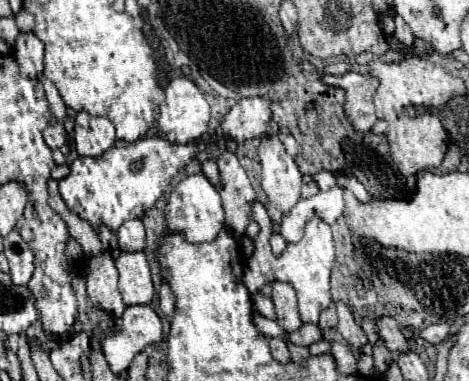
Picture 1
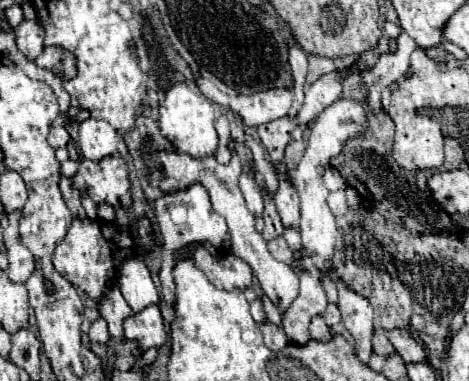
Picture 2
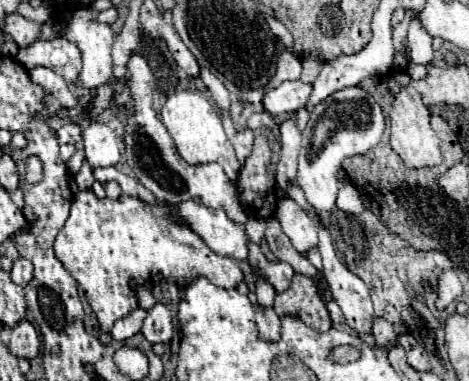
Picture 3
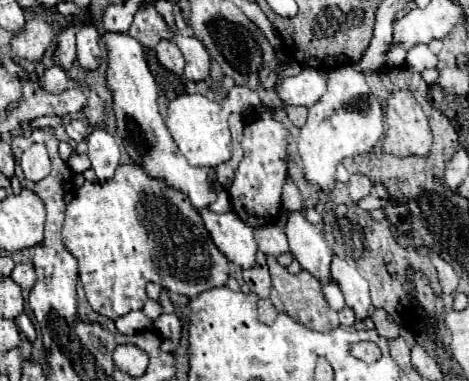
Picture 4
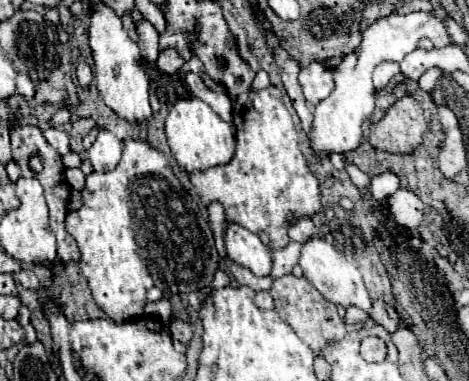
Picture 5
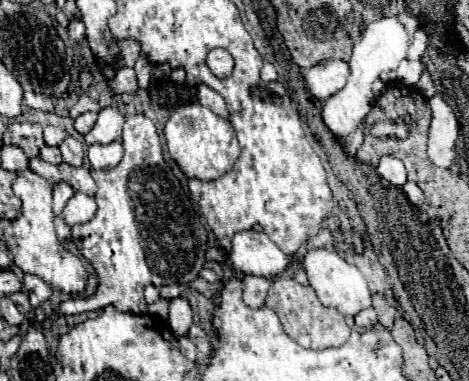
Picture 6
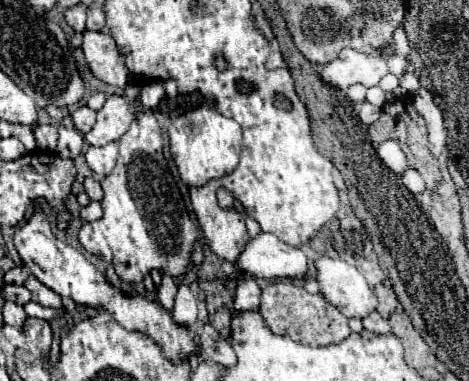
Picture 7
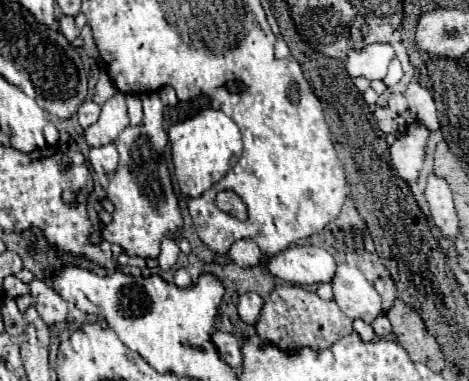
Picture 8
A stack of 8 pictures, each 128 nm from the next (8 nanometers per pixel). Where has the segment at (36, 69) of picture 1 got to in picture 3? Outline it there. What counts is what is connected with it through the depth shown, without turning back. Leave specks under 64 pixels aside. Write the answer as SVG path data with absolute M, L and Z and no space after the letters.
M12 14L12 16L6 18L6 32L14 38L18 48L28 48L36 40L40 40L42 24L28 20L28 18L22 18L18 14Z

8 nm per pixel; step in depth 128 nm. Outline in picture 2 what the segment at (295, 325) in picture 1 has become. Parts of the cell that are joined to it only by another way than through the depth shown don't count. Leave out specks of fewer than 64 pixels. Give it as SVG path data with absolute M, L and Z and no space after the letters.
M160 152L160 154L150 158L148 166L150 166L152 186L156 186L164 192L174 192L174 190L186 188L188 184L194 184L194 182L200 182L206 186L214 210L220 212L220 216L224 216L228 222L230 236L232 236L230 238L230 252L254 268L254 274L260 280L262 290L272 300L272 304L278 306L280 314L284 314L292 306L294 298L298 296L298 276L290 270L288 264L278 262L270 256L270 252L266 248L266 240L256 232L254 216L248 212L246 202L244 202L240 188L238 188L238 178L242 174L242 168L240 168L240 160L238 160L236 152L234 152L234 160L228 166L218 164L214 160L214 156L206 156L206 158L198 160L198 158L190 158L186 154L178 154L178 152Z

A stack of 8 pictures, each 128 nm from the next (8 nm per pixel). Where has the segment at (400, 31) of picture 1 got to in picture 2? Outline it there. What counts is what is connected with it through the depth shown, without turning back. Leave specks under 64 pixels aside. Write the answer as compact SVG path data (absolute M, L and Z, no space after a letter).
M402 30L398 36L398 50L390 54L382 54L378 62L366 72L360 72L360 78L364 84L368 84L366 92L366 104L370 114L380 112L380 98L382 98L382 88L388 88L400 74L408 70L408 58L416 50L416 42Z

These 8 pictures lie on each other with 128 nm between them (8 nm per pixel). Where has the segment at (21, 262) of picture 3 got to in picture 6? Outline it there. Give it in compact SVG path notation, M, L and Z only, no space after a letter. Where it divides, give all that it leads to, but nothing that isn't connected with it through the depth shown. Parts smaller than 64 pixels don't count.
M24 274L22 284L24 284L24 290L26 290L28 296L30 296L32 309L40 306L44 300L48 300L50 294L52 294L52 292L50 292L50 286L48 286L42 278L38 278L38 276L34 276L34 274Z

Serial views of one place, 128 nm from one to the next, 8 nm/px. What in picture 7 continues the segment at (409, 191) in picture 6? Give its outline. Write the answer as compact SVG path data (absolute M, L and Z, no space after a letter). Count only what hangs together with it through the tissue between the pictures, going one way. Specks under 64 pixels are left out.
M406 170L404 176L402 176L402 182L404 182L404 186L406 186L414 196L424 192L424 180L422 180L422 176L420 176L416 170Z

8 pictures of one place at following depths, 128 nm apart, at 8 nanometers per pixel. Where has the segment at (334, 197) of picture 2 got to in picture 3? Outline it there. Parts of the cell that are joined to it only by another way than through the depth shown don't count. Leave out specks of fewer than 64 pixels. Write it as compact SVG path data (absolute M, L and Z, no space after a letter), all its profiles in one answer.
M342 182L338 198L336 198L336 206L338 206L338 210L342 210L346 214L360 214L364 210L362 196L350 182Z

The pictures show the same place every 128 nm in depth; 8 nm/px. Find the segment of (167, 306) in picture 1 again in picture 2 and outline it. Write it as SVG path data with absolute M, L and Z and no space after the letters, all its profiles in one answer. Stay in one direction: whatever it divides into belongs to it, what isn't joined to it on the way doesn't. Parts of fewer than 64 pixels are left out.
M190 184L184 190L178 192L170 192L162 198L158 198L154 202L154 210L156 210L156 220L162 232L162 268L160 268L160 282L162 282L162 300L166 302L166 306L174 304L174 278L172 278L172 268L176 262L176 254L182 246L198 242L210 242L212 246L220 248L220 250L228 250L228 228L226 228L226 220L214 212L210 196L206 192L206 188L202 184Z

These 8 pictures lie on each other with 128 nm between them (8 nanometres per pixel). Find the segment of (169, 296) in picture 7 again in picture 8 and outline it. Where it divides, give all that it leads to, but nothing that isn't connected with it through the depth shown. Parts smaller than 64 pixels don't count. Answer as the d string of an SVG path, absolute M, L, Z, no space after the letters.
M170 238L164 240L164 242L162 242L162 252L160 252L160 256L158 256L158 264L160 264L160 268L162 268L164 272L168 272L168 270L174 266L178 254L180 254L178 244L176 244L174 240L170 240Z

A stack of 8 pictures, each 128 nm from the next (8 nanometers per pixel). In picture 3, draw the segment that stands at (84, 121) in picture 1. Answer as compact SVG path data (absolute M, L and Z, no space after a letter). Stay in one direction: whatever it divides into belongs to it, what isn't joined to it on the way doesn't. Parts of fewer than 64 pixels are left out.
M92 120L90 126L82 132L86 160L92 168L98 166L114 166L120 160L118 138L108 124Z

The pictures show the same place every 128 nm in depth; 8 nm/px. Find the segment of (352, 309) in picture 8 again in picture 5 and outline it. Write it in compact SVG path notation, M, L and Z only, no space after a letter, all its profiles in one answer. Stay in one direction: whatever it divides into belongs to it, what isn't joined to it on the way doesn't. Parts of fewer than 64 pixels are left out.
M310 238L302 244L302 252L300 252L300 268L304 270L304 276L314 284L314 288L330 302L334 304L342 304L344 308L348 306L358 306L364 312L370 312L372 308L372 300L368 298L368 292L364 288L362 276L358 272L356 266L348 264L346 258L334 250L334 246L322 238Z

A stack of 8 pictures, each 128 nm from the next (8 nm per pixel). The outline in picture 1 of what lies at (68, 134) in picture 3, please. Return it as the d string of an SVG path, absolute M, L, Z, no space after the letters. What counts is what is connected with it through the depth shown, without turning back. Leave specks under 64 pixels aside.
M52 122L48 124L48 128L44 130L44 140L46 144L54 150L54 148L62 148L66 144L66 130L62 126L62 122Z

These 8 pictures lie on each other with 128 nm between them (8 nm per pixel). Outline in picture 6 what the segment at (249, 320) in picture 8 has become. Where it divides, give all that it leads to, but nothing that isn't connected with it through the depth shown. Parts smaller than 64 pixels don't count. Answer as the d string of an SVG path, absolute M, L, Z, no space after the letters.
M246 276L244 278L244 302L250 308L262 308L268 296L268 288L270 288L270 280Z

